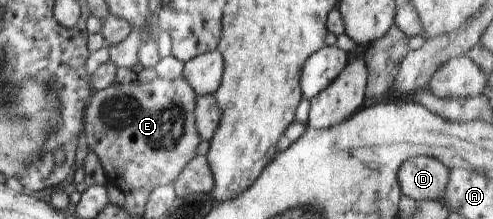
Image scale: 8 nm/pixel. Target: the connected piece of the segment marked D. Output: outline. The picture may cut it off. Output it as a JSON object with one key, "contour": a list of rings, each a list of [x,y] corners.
{"contour":[[[415,156],[401,164],[398,182],[402,195],[417,200],[443,199],[447,187],[449,168],[439,160]]]}

